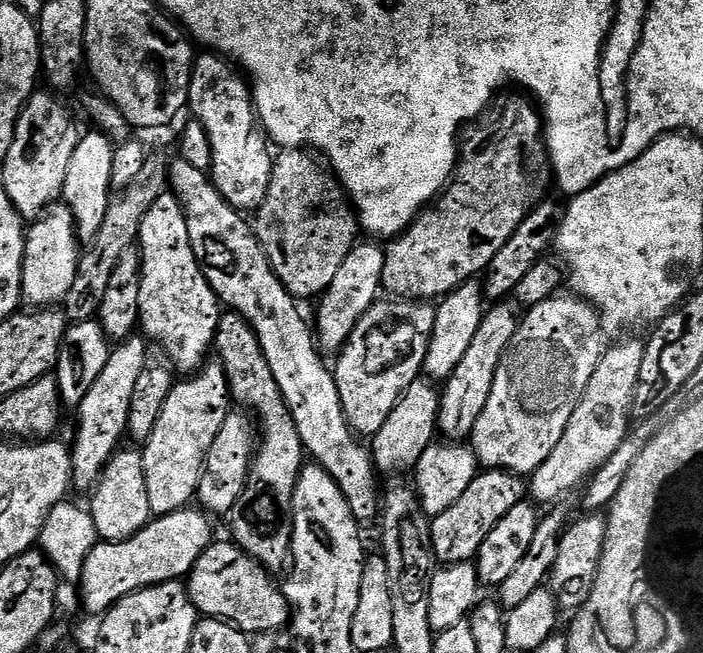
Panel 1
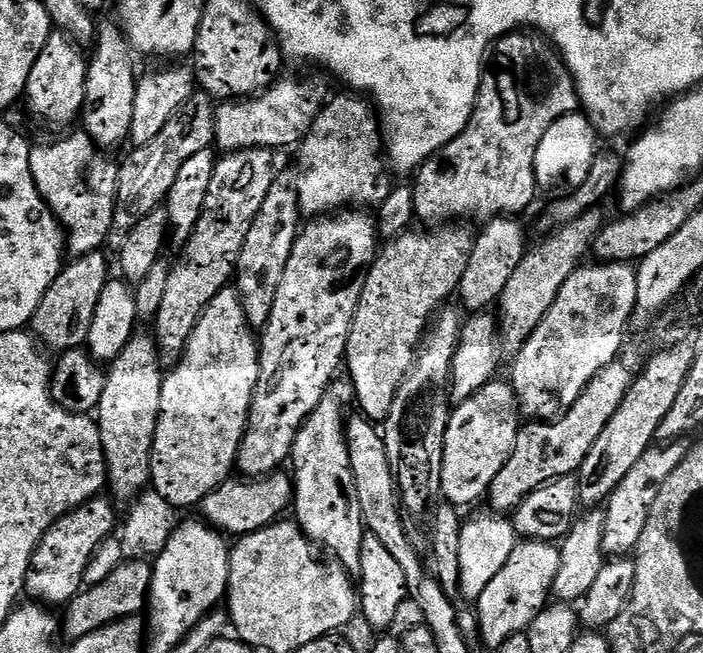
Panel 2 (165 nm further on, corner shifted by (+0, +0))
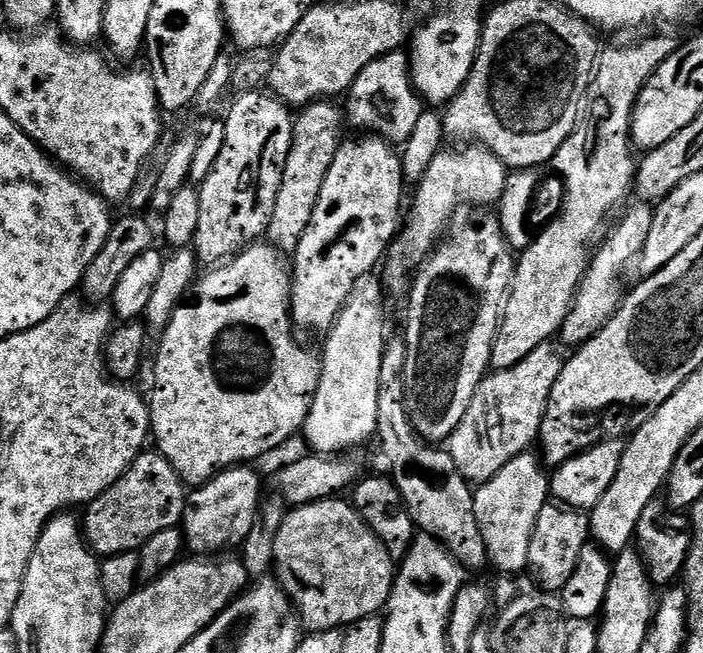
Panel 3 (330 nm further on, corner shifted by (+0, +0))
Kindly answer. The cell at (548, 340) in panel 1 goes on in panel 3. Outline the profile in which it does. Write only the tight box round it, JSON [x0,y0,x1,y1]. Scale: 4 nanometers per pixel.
[562,202,653,346]

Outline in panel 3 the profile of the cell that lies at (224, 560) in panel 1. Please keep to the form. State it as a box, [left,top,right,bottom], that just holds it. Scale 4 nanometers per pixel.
[273,499,397,633]

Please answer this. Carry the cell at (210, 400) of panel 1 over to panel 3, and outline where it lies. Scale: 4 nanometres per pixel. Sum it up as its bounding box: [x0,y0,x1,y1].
[147,242,321,486]

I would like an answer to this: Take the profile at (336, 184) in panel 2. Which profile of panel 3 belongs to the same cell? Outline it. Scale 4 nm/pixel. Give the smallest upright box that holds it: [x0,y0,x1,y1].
[346,51,426,142]

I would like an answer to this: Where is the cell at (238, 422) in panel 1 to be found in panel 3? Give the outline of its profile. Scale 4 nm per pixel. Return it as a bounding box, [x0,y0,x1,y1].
[290,134,406,328]

